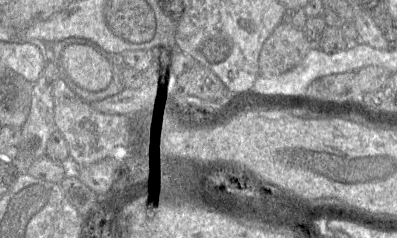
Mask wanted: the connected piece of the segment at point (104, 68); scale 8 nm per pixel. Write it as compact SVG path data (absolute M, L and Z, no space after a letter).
M85 44L66 46L61 53L60 65L73 83L90 92L106 89L112 79L109 60Z

